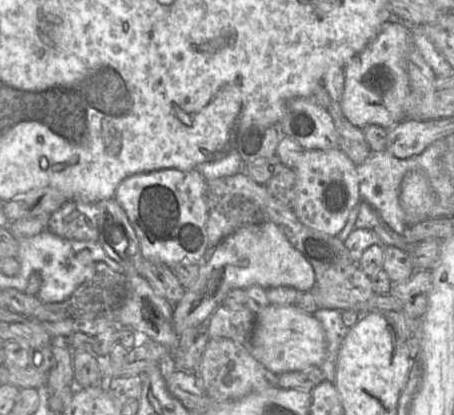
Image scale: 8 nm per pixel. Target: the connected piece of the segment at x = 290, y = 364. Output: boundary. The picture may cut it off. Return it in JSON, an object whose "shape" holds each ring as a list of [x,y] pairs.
{"shape":[[[269,304],[256,314],[253,335],[249,345],[251,355],[269,371],[280,375],[320,366],[326,357],[327,344],[324,329],[313,314],[307,314],[296,306]]]}

